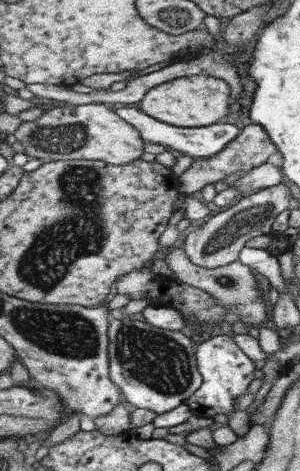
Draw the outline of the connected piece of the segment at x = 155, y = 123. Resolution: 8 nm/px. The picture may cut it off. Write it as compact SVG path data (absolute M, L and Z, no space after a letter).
M118 106L117 113L126 119L134 127L138 128L138 131L142 133L142 137L151 143L158 143L158 145L164 145L167 149L173 149L179 154L187 154L191 157L212 157L226 149L239 133L241 129L238 129L236 125L230 125L225 121L215 124L209 127L178 127L174 124L168 124L152 115L148 115L141 109L134 109L134 107Z

